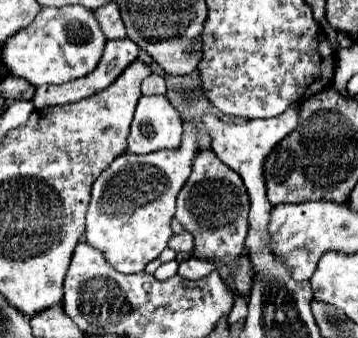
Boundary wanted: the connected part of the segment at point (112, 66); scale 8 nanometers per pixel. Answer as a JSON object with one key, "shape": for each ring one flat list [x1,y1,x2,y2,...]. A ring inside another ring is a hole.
{"shape":[[111,39,107,41,105,45,105,51,103,51,103,57,99,61,99,67,89,73,87,77,81,77,81,79,75,79,67,85,41,85,33,97,33,105,39,109,39,107,47,107,47,105,65,105,65,103,75,103,79,99,85,99,85,97,91,97,103,89,107,89,137,57,139,57,139,45,135,45,131,39]]}

